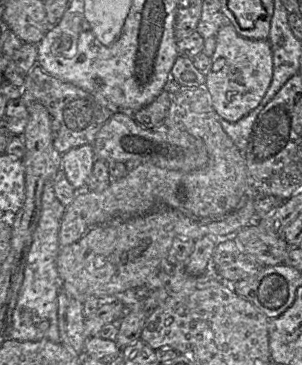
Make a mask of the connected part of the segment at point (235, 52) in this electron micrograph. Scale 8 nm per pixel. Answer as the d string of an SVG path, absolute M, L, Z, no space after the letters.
M225 22L217 33L215 50L207 67L205 87L216 113L234 123L256 108L268 89L273 75L271 44L240 36L233 25Z

